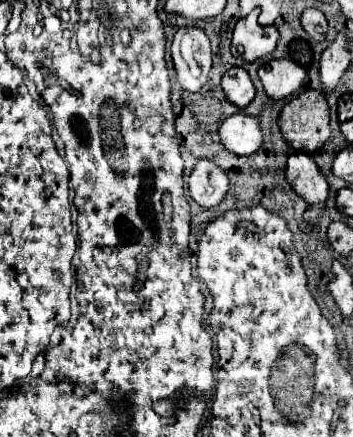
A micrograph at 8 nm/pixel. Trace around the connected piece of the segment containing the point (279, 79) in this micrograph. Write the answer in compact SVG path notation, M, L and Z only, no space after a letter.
M271 59L261 65L259 79L271 99L283 99L295 93L309 77L307 67L293 59Z

